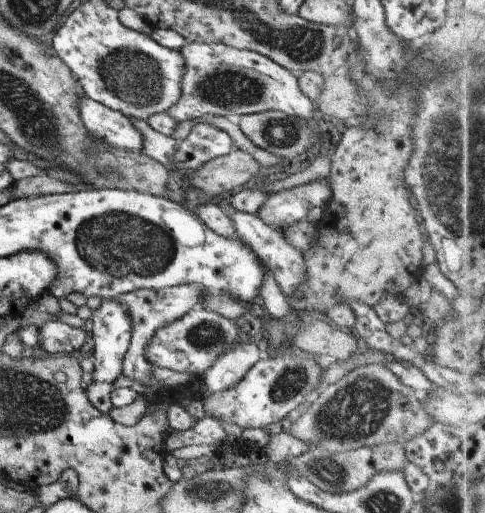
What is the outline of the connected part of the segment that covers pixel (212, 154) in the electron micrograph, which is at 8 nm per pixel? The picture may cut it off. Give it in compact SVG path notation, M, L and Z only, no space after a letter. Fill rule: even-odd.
M196 123L190 135L178 141L174 149L174 171L176 169L199 169L216 157L230 154L232 149L230 135L214 125Z

